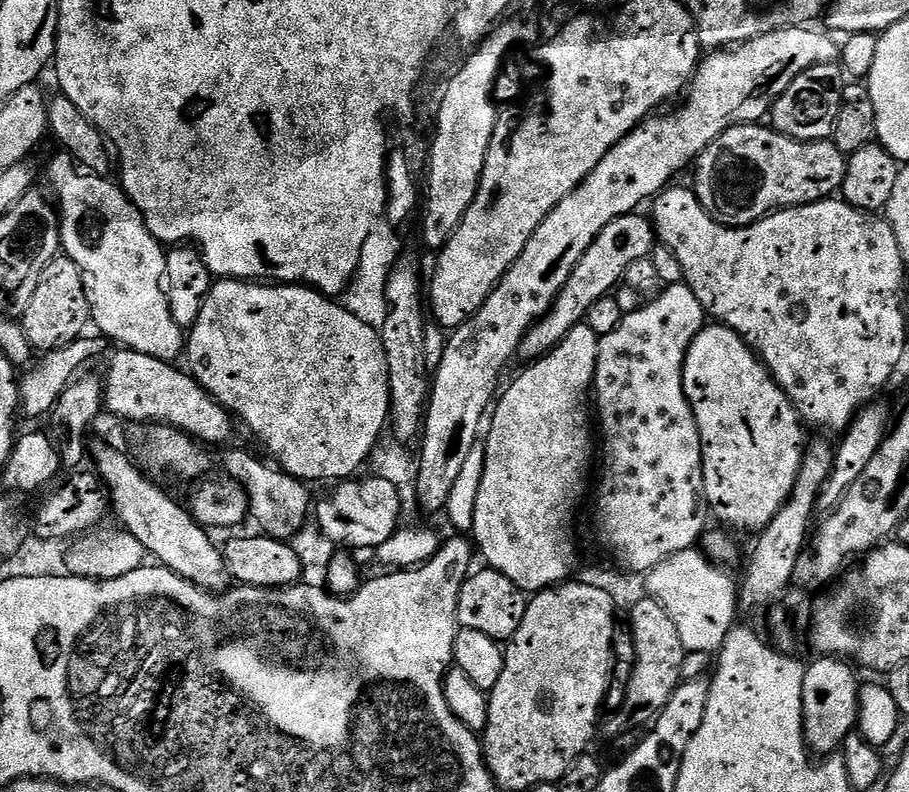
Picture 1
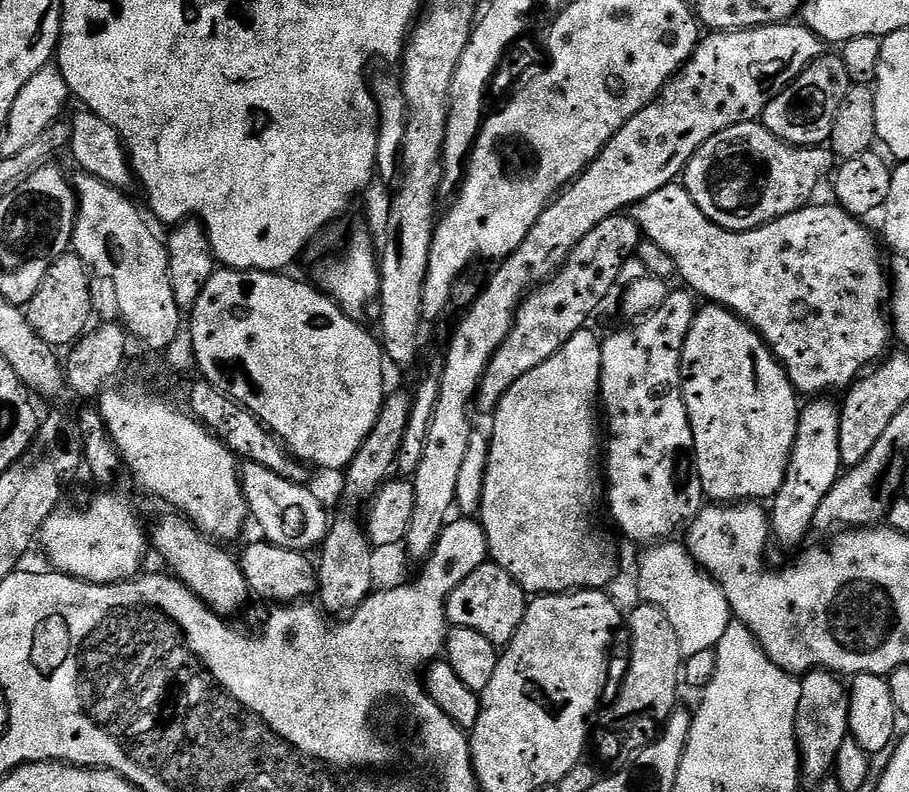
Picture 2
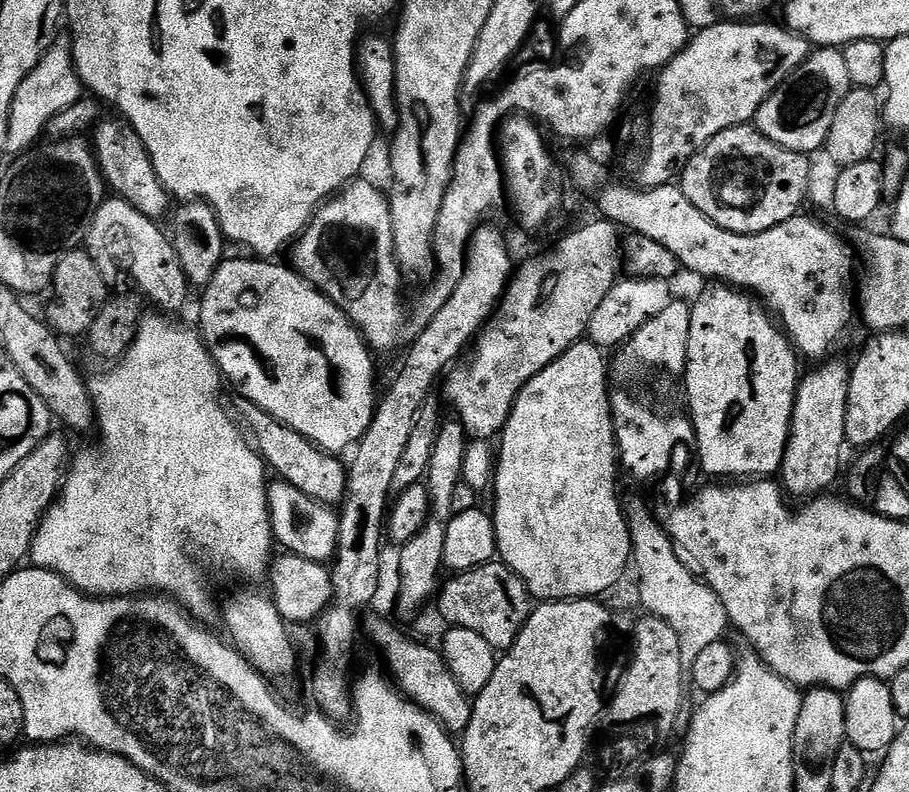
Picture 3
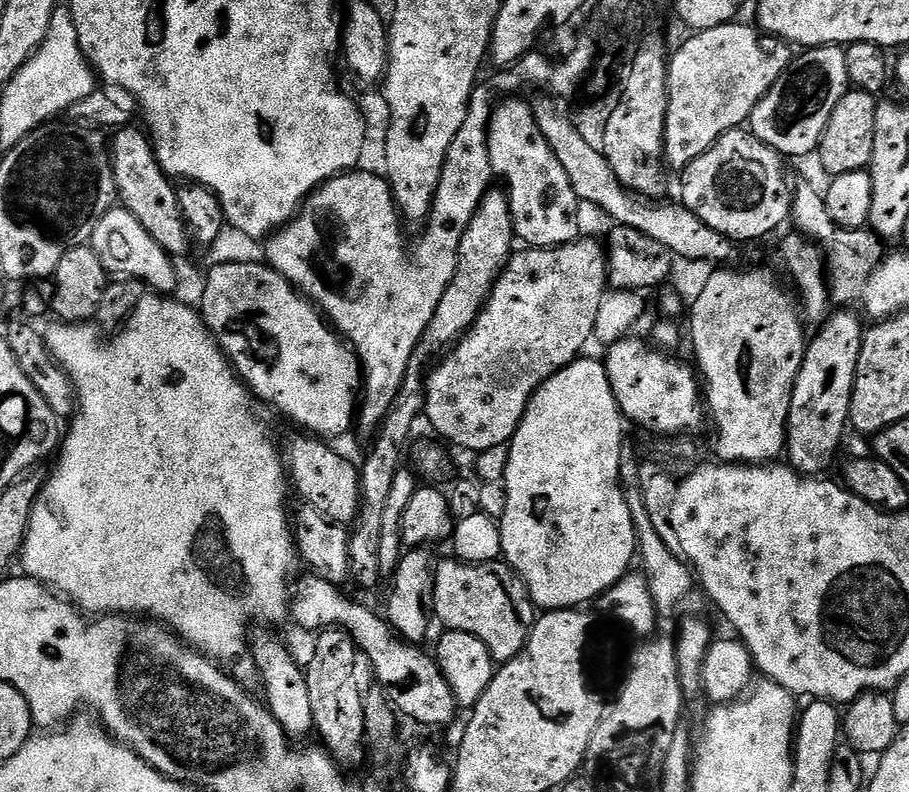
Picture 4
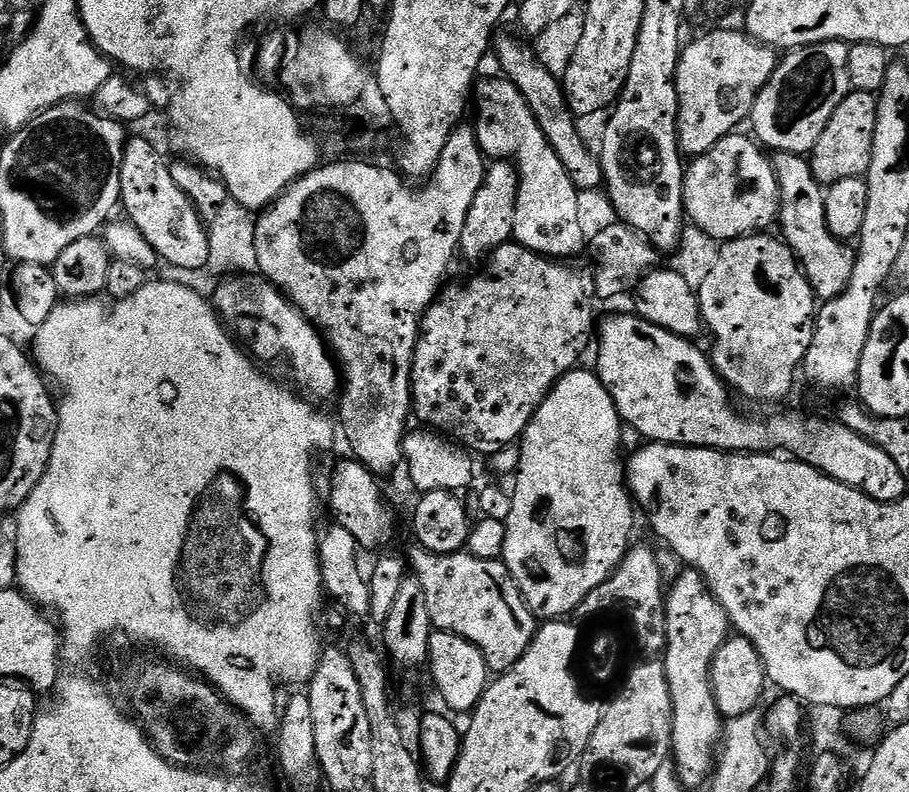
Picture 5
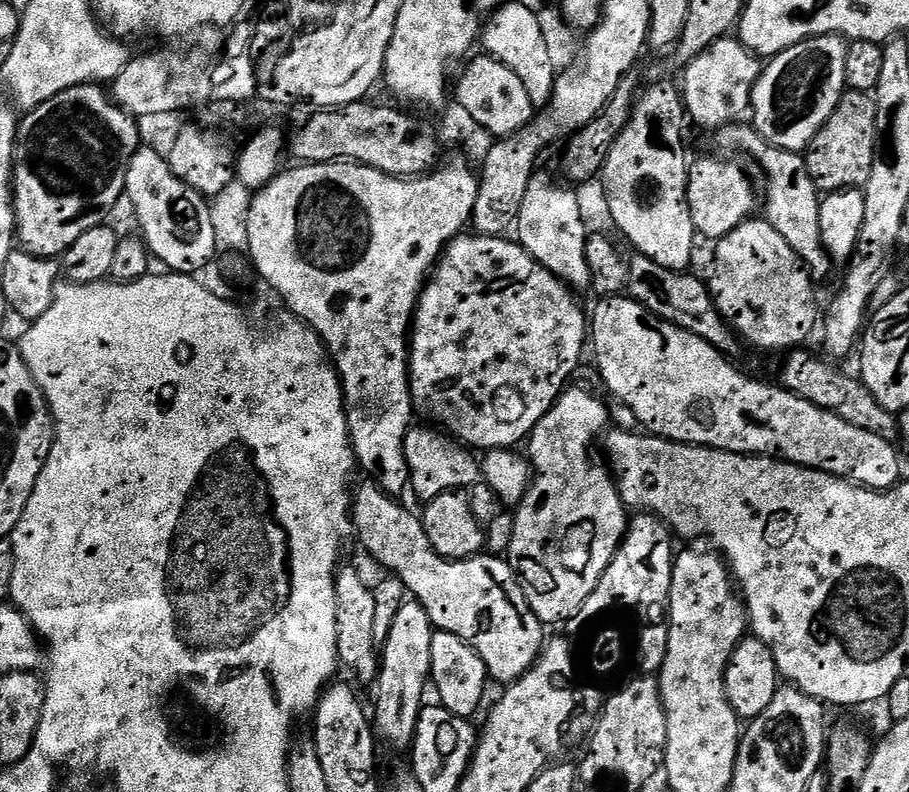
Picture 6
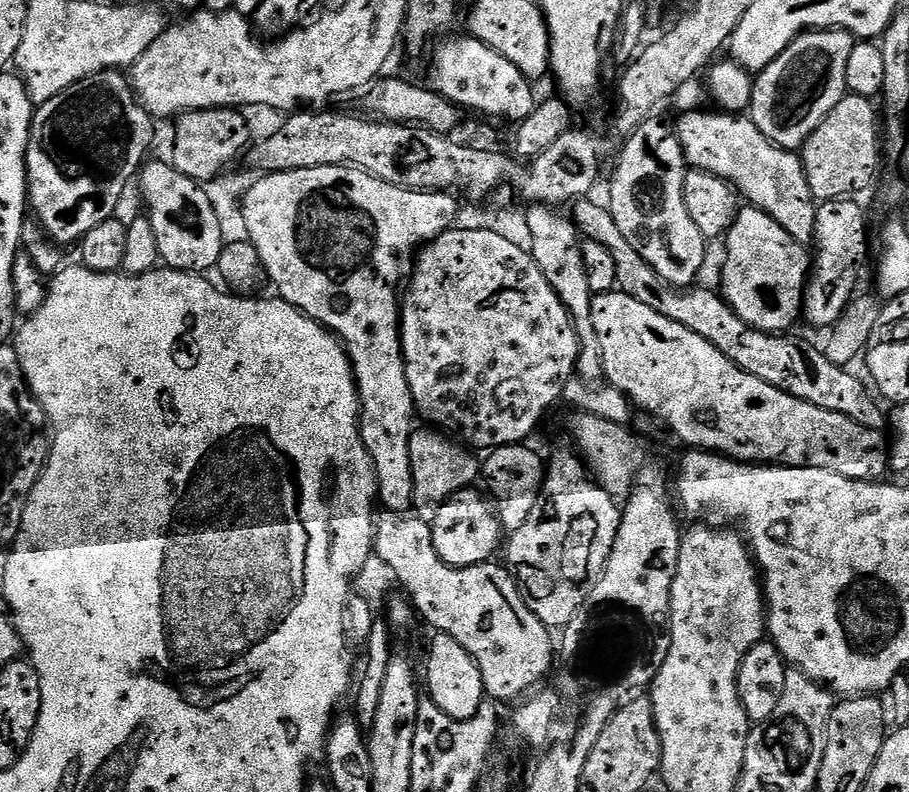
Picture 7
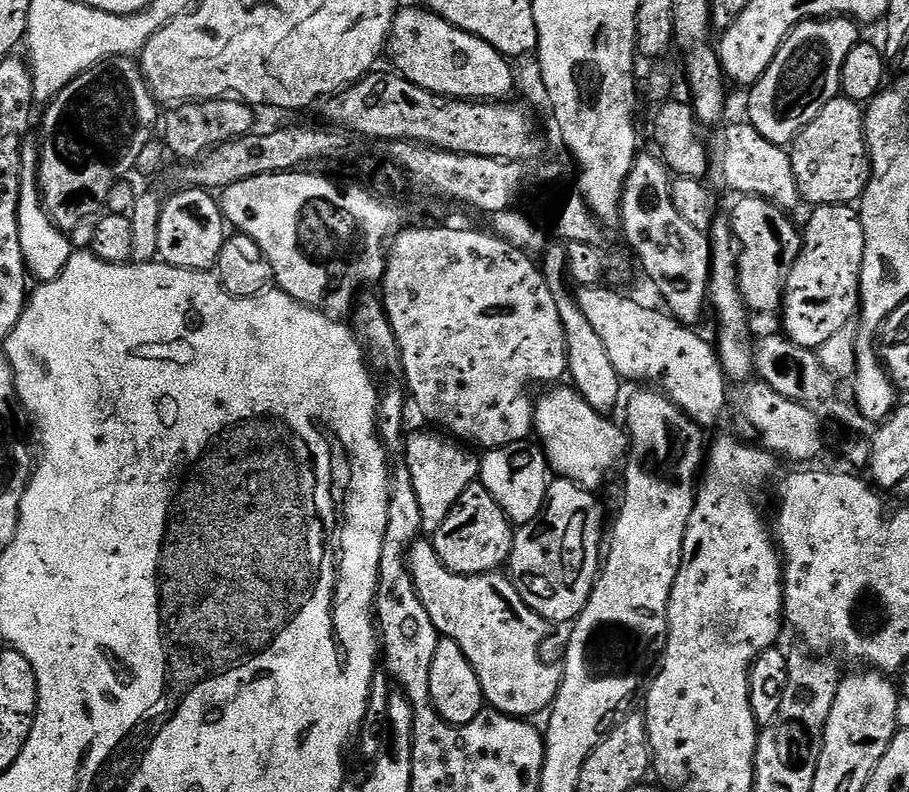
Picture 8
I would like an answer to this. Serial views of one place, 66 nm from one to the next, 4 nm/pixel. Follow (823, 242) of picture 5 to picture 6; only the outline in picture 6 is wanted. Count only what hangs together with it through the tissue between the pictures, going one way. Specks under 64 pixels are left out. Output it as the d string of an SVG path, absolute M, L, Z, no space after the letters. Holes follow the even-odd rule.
M733 122L715 133L716 144L724 154L739 154L756 160L758 167L764 171L764 180L768 183L768 193L762 196L762 212L768 224L790 242L790 250L798 254L801 262L808 267L813 281L821 282L834 269L834 262L822 242L822 226L820 225L820 201L822 193L816 187L816 181L810 178L807 159L799 152L782 150L774 146L755 127L744 122ZM748 127L748 128L747 128ZM724 151L724 152L723 152ZM736 152L741 152L736 153ZM744 155L744 156L743 156Z

